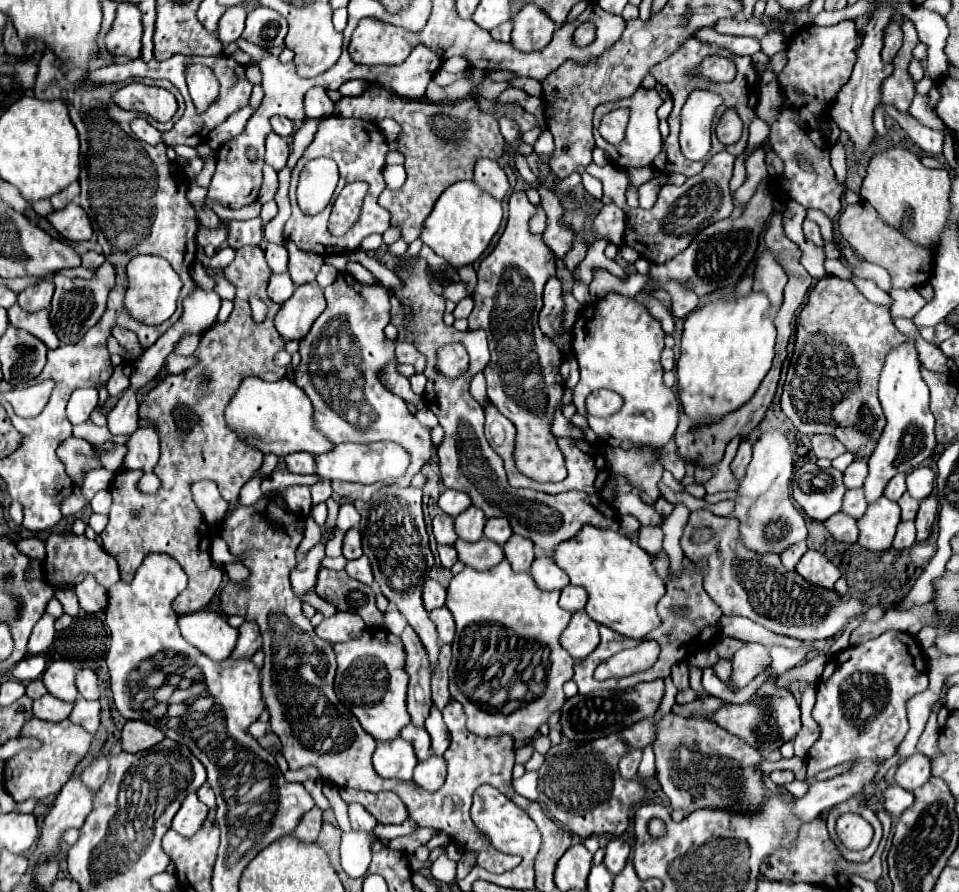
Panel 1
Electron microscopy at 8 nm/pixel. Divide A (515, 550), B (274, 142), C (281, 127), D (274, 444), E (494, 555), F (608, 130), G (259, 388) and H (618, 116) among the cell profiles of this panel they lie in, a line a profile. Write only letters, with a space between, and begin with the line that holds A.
A
B
C
D G
E
F H

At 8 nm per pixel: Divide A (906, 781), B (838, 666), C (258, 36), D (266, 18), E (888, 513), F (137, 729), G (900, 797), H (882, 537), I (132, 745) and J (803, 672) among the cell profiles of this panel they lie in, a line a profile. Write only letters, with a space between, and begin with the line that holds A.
A
B
C D
E H
F I
G
J

